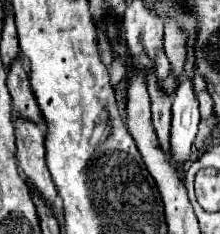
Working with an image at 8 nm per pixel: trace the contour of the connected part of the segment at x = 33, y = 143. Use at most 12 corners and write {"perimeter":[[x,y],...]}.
{"perimeter":[[16,119],[16,161],[48,205],[58,191],[46,167],[46,133]]}

